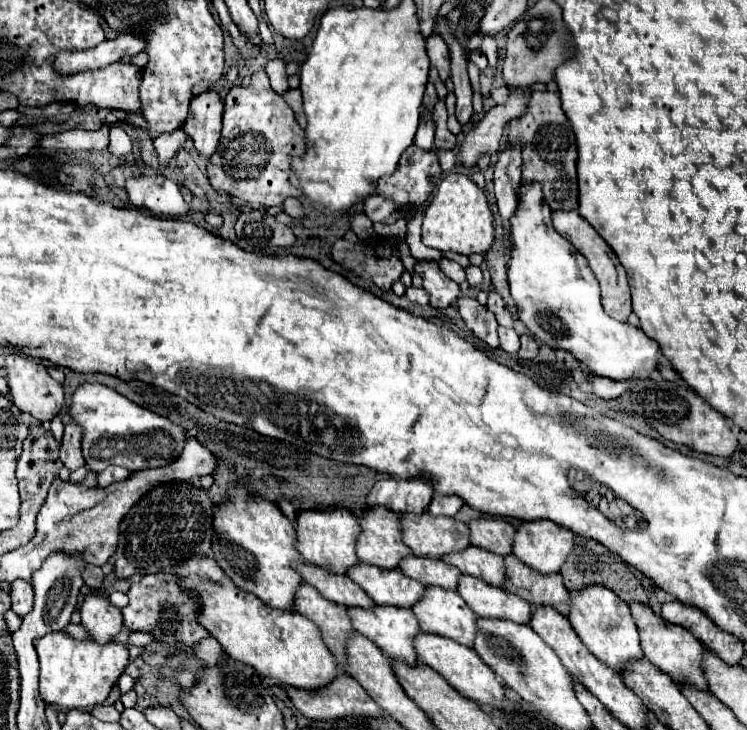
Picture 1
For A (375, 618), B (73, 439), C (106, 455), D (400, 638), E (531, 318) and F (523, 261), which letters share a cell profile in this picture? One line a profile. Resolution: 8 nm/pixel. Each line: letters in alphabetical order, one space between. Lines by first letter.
A D
B
C
E F

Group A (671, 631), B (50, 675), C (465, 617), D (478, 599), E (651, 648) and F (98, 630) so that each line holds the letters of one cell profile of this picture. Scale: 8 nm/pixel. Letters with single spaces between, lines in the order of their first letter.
A E
B
C
D
F

